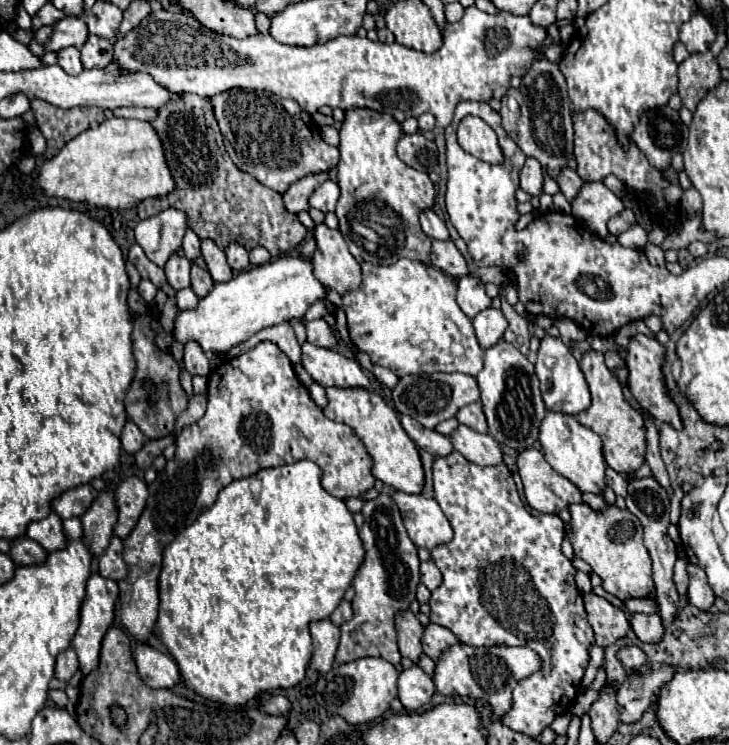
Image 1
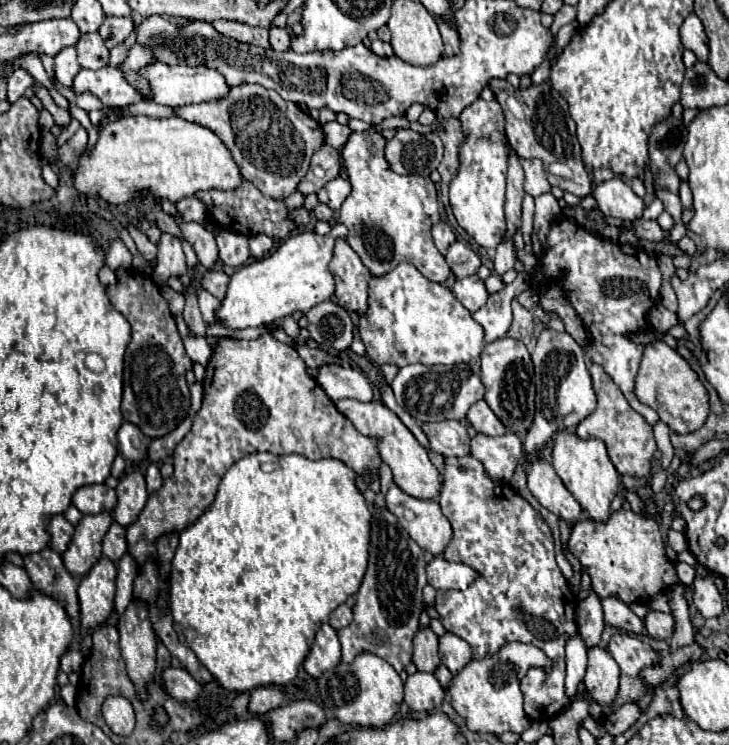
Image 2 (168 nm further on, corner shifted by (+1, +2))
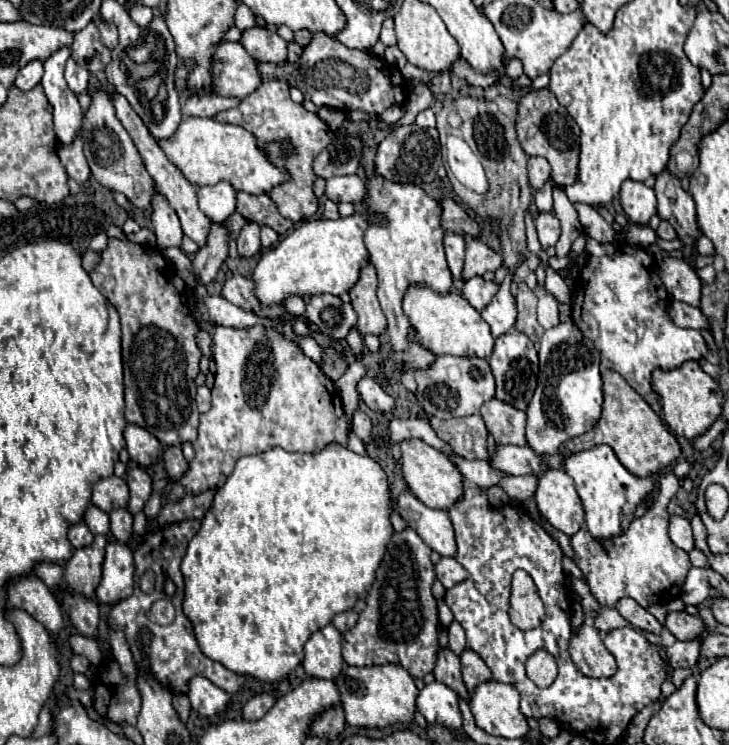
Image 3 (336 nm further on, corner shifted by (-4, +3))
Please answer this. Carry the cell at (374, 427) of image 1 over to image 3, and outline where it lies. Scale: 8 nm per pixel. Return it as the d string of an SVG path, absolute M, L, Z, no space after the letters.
M410 438L400 442L400 450L402 450L402 476L410 488L410 492L424 502L428 508L450 508L450 504L454 504L454 500L458 500L458 496L462 496L462 474L458 472L458 468L436 448L430 448L426 442L418 440L418 438Z

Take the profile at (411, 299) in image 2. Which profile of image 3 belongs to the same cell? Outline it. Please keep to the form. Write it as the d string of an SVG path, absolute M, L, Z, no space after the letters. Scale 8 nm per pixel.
M410 284L402 298L402 310L410 320L410 332L414 334L412 342L430 350L434 356L450 354L488 358L494 348L490 326L458 292L438 294L426 284Z

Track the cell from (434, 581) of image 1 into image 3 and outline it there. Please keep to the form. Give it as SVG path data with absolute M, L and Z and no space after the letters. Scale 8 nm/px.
M442 558L436 564L436 576L444 588L452 588L452 586L464 582L468 578L468 572L454 558Z

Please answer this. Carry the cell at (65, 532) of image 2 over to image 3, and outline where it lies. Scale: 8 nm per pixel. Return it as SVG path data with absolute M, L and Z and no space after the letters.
M78 522L78 524L70 526L70 530L68 530L68 540L70 540L70 544L72 544L74 548L84 548L86 544L92 544L94 534L86 528L84 522Z

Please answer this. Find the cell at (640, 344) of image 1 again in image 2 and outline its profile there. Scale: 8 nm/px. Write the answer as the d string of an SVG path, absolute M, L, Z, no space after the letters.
M655 341L645 347L637 373L635 393L639 401L653 407L659 413L661 421L669 425L669 429L673 429L675 433L697 431L709 415L709 393L705 385L699 381L691 365L663 341Z

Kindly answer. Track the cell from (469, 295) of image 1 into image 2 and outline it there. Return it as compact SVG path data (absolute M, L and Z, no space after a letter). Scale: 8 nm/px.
M477 275L457 279L453 285L453 293L463 303L463 307L467 307L471 313L475 313L479 307L483 307L489 299L485 283Z

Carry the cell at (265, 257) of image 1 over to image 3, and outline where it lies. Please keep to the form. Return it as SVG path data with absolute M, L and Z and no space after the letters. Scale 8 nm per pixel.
M262 226L260 228L260 240L262 240L262 248L264 250L268 250L268 248L272 248L276 242L278 242L278 234L272 230L272 228L268 228L268 226Z

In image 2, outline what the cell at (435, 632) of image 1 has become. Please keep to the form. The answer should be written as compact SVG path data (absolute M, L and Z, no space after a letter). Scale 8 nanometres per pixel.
M445 633L443 637L439 637L439 653L443 665L447 665L451 673L459 673L471 661L469 645L453 633Z

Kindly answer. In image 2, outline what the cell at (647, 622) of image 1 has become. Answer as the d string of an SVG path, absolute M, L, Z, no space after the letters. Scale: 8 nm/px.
M651 611L645 617L645 629L655 639L669 639L673 635L673 615Z

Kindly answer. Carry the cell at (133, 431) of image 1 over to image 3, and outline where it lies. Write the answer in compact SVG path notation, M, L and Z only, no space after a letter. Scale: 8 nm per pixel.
M136 424L126 426L124 440L130 458L140 466L150 466L160 454L160 442L156 440L156 436L150 436L150 432Z

